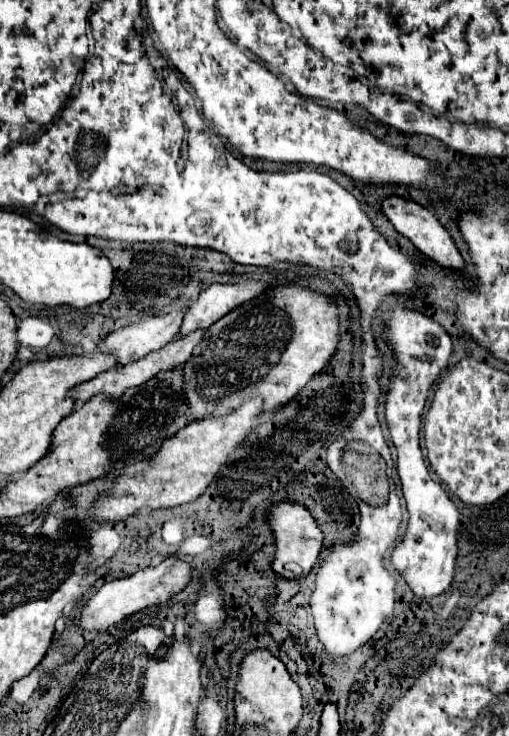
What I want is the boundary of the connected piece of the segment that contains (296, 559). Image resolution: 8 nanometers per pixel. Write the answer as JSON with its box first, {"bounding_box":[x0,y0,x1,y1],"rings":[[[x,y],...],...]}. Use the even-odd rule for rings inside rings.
{"bounding_box":[267,502,325,580],"rings":[[[291,502],[275,504],[271,508],[267,520],[275,534],[275,546],[277,546],[273,570],[287,580],[297,580],[301,576],[307,576],[313,570],[315,560],[319,558],[319,552],[323,548],[323,538],[325,538],[317,520],[311,516],[311,512],[305,506],[291,504]]]}

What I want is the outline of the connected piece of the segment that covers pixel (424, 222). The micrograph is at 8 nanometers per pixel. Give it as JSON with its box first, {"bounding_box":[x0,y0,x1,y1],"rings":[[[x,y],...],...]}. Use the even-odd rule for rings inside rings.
{"bounding_box":[383,196,465,270],"rings":[[[391,196],[383,202],[383,212],[389,218],[389,222],[395,226],[395,230],[399,234],[403,234],[405,238],[409,238],[425,256],[429,256],[431,260],[435,260],[443,268],[455,268],[455,270],[465,268],[465,260],[463,260],[457,244],[453,242],[453,238],[445,230],[445,226],[429,210],[425,210],[421,204],[407,200],[407,198],[401,198],[401,196]]]}

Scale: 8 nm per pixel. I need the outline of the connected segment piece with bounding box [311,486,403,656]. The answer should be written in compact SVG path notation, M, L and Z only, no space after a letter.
M391 486L391 498L387 500L387 506L363 506L359 502L359 510L361 524L357 542L333 548L317 572L315 590L311 594L317 636L327 652L337 656L351 656L355 650L367 644L377 634L381 624L393 616L397 602L395 588L399 584L399 574L385 566L385 552L395 546L403 518L401 500L395 486Z

